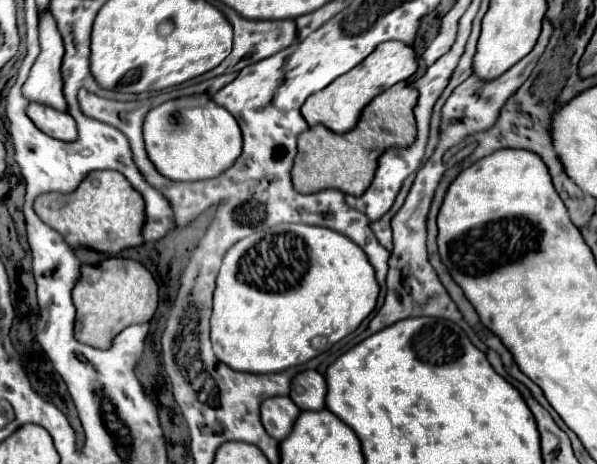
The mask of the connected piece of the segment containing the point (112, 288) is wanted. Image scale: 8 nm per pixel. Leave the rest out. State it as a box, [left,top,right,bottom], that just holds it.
[72,258,158,348]

